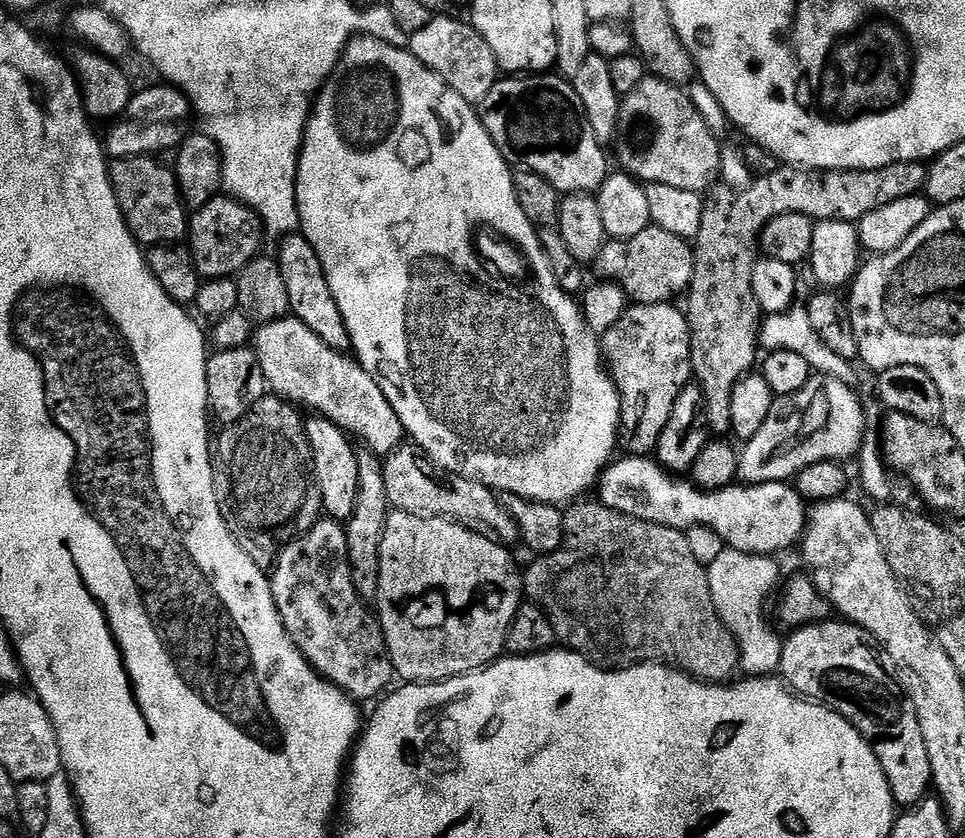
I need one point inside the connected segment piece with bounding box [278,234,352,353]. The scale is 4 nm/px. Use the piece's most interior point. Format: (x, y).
(310, 301)

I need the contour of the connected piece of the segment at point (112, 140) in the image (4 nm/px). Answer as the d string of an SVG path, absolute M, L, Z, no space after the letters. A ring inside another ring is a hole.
M160 82L157 88L144 88L133 95L126 110L111 125L106 136L106 152L112 160L125 160L135 156L155 157L161 152L177 149L181 142L190 135L194 124L192 103L178 88Z

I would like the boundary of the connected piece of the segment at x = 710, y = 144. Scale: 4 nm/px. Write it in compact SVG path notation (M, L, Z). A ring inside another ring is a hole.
M651 74L645 75L644 80L638 82L638 86L634 86L634 90L630 90L630 94L621 99L614 133L615 148L616 160L620 163L617 165L645 185L678 186L681 190L704 194L717 183L720 175L721 141L706 126L689 93L683 87L668 84Z

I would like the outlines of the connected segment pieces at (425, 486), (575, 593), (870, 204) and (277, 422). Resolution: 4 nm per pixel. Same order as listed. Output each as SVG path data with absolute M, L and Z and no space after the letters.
M401 444L383 461L383 465L386 498L395 511L413 512L416 516L438 516L463 522L468 526L479 526L505 546L521 543L518 522L514 522L514 518L510 518L510 514L502 510L502 502L497 493L482 482L439 468L417 444Z
M593 502L593 504L584 503L573 503L564 512L562 546L558 546L558 550L554 550L549 556L536 556L533 559L533 564L528 569L525 567L522 572L525 597L531 603L539 604L543 608L545 614L550 618L550 626L554 626L554 634L557 641L563 647L577 652L578 655L585 656L592 663L609 670L629 664L655 662L675 666L681 672L687 672L688 675L695 676L697 680L705 682L727 681L731 677L728 675L740 668L740 651L736 645L735 638L732 637L730 630L722 622L722 618L714 606L714 598L710 598L708 569L694 559L694 554L690 554L690 545L686 543L684 532L679 528L658 526L650 522L642 522L638 518L630 518L626 514L618 514L599 502Z
M915 160L861 172L779 166L773 172L765 171L763 175L757 175L748 188L739 190L728 188L721 182L717 183L704 196L702 226L694 241L696 265L692 285L686 293L686 301L688 300L686 315L688 329L692 335L692 375L706 398L704 413L708 419L708 427L716 434L731 433L732 391L734 386L738 386L741 378L749 375L755 369L752 367L755 364L757 367L758 364L756 352L758 353L762 313L758 306L758 298L754 298L754 266L758 259L758 241L764 226L784 212L801 212L809 216L813 222L822 220L859 222L866 214L878 210L878 206L890 206L890 202L921 195L928 177L928 168L921 161Z
M265 394L261 400L254 402L254 406L238 422L227 425L220 436L220 445L217 443L214 448L214 466L221 470L219 481L218 506L222 510L222 518L228 524L230 531L236 533L241 541L250 544L261 544L264 548L283 546L290 541L296 540L302 534L306 534L319 520L322 519L322 505L320 503L320 485L316 482L316 470L312 466L312 447L308 441L308 435L304 429L305 417L300 417L297 405L280 399L275 394Z

